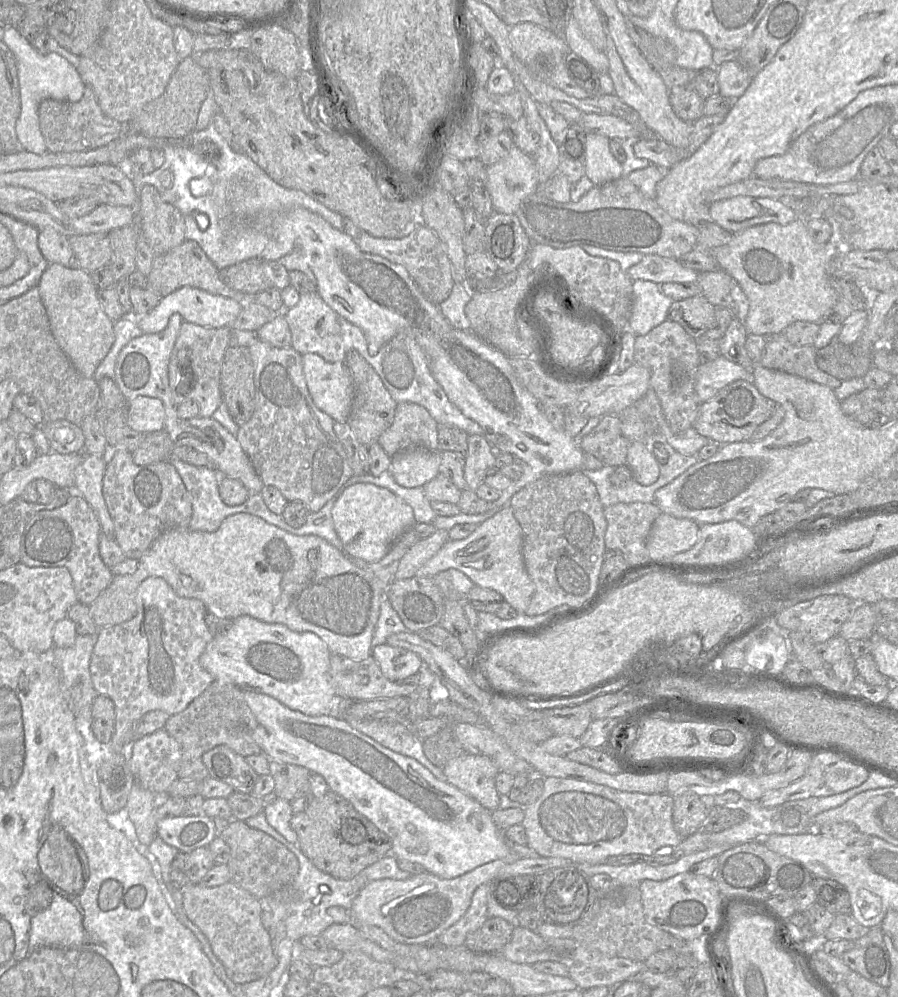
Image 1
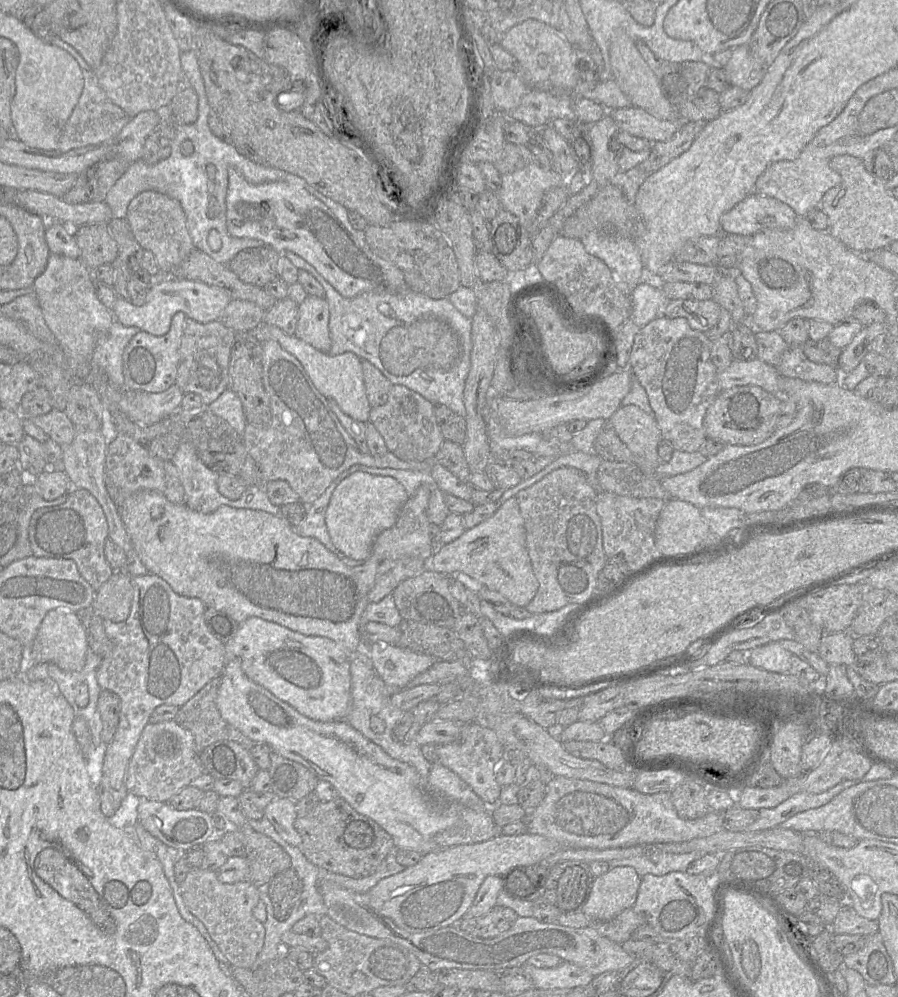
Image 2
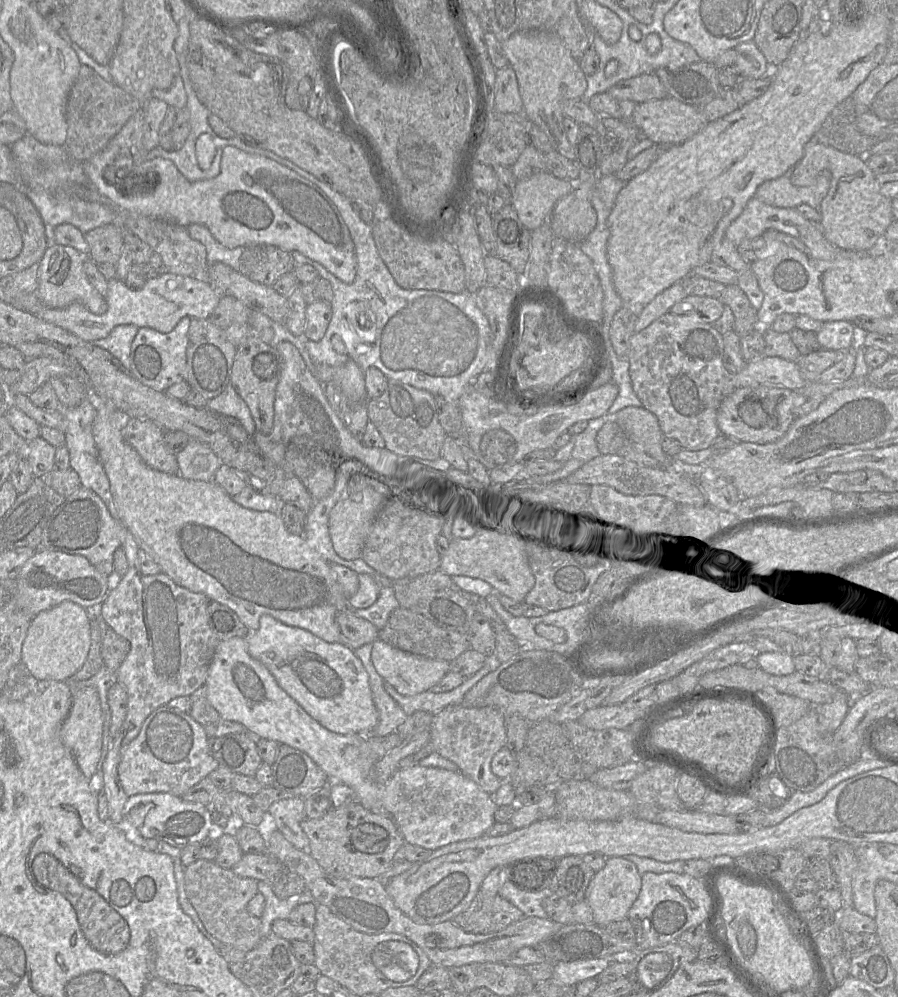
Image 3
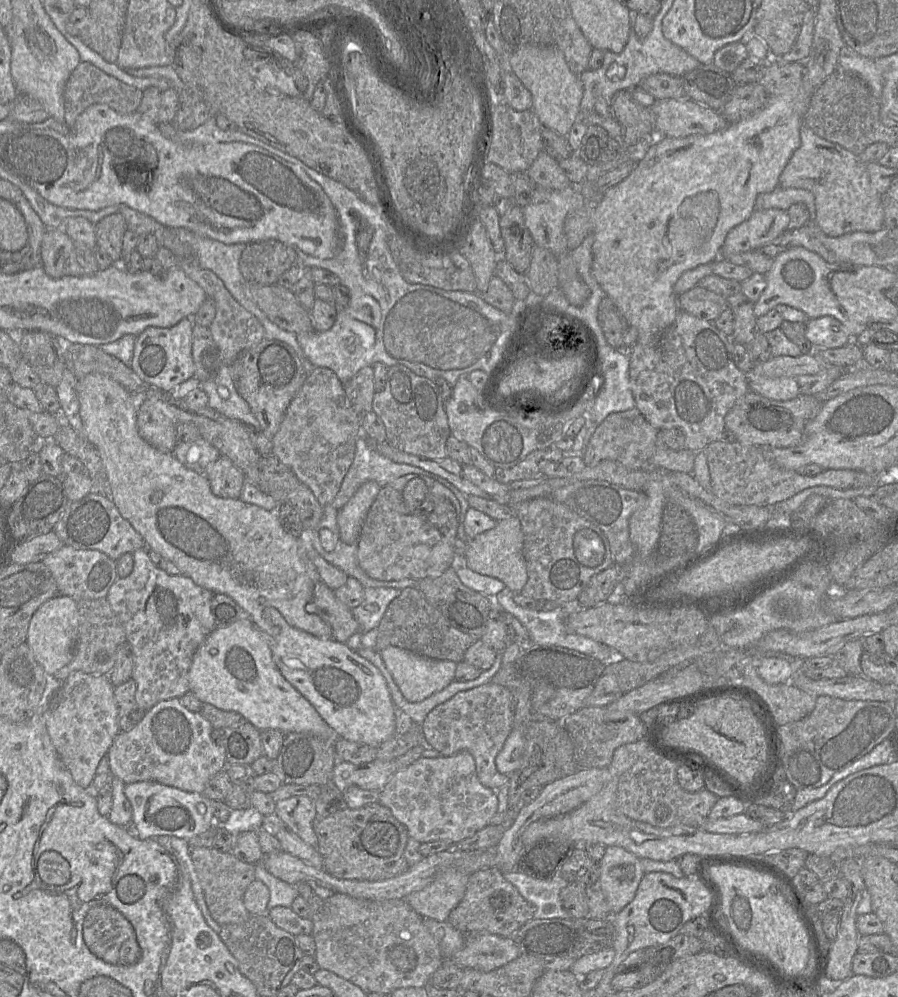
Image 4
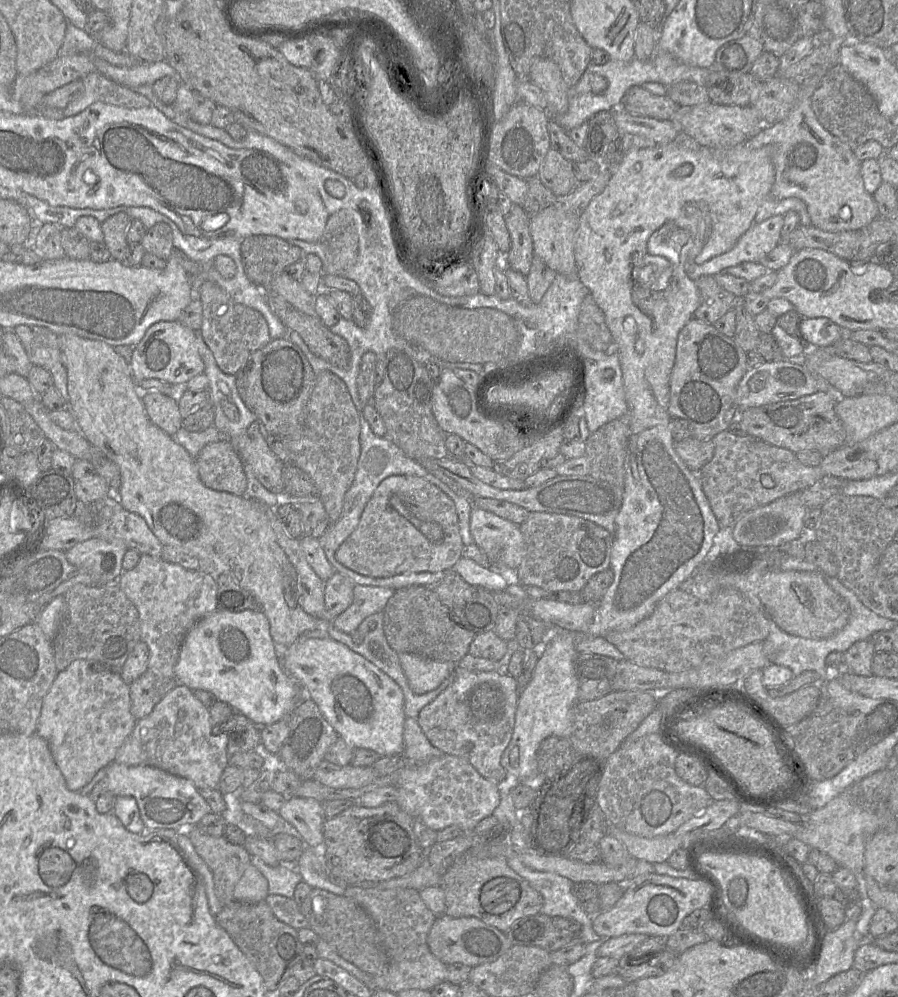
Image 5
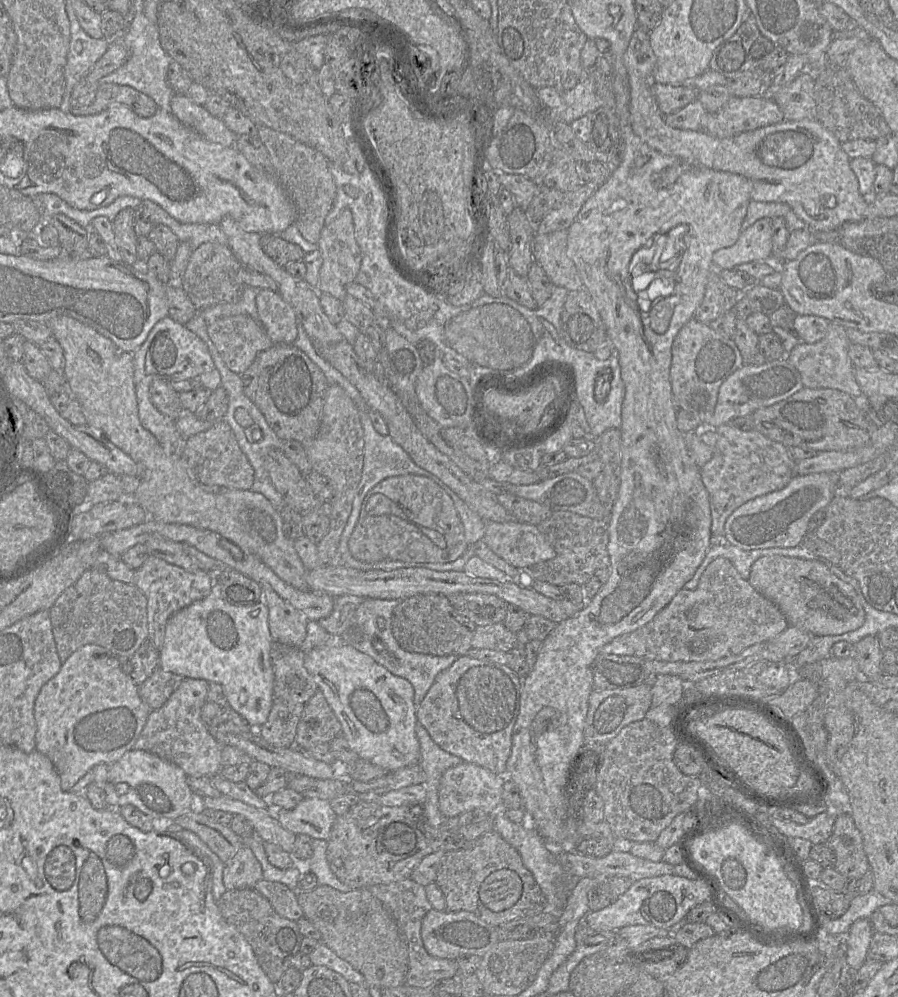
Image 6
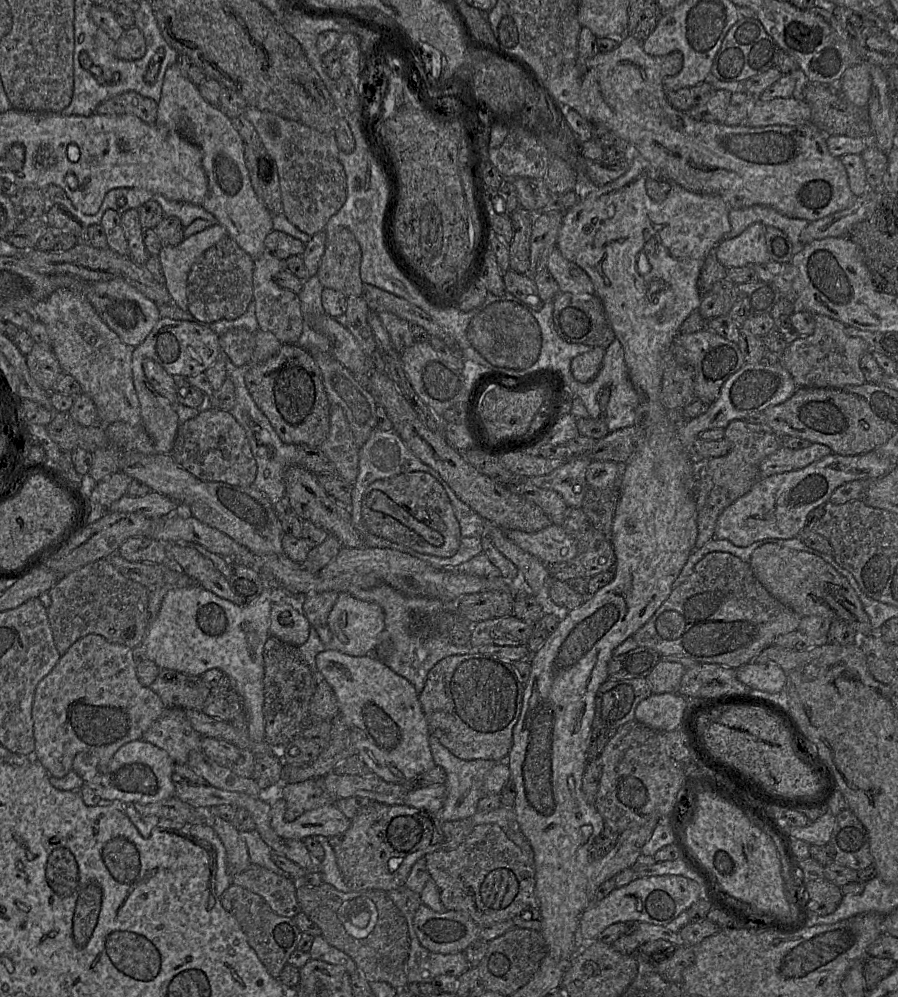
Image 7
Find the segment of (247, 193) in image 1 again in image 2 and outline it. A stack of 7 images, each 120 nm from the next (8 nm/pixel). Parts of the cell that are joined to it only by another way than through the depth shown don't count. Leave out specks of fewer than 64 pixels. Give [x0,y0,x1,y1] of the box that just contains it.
[104,49,316,265]

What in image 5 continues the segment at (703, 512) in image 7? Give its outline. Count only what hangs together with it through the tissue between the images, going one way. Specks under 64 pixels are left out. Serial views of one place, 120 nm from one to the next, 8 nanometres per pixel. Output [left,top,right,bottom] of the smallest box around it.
[697,430,824,528]

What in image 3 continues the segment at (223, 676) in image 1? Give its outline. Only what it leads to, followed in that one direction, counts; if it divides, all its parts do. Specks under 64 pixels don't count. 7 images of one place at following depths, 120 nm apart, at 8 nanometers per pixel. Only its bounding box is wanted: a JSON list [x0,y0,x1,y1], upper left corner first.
[246,615,379,734]

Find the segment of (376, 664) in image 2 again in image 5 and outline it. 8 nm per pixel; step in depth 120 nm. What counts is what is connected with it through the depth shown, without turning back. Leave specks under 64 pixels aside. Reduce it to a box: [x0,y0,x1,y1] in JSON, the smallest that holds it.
[398,653,457,695]

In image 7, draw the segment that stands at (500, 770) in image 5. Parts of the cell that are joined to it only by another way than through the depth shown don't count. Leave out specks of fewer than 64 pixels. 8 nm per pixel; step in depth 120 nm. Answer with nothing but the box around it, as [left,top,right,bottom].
[419,652,525,762]

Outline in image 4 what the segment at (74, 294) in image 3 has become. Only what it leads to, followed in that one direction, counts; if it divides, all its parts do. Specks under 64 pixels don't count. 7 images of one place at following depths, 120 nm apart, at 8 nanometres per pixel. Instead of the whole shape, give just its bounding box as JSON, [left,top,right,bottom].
[41,229,84,279]

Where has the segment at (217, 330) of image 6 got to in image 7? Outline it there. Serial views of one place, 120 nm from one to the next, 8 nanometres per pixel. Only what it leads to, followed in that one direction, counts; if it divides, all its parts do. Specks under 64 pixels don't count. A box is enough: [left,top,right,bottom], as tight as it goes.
[218,328,255,368]

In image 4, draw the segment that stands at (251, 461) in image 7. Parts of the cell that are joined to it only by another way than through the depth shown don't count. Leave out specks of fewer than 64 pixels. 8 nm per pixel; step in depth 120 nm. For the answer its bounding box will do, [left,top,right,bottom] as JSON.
[205,456,244,499]

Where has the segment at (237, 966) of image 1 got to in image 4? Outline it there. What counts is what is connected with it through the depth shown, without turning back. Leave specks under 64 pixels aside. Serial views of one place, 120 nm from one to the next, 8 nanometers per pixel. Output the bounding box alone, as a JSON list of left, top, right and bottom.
[191,847,256,925]

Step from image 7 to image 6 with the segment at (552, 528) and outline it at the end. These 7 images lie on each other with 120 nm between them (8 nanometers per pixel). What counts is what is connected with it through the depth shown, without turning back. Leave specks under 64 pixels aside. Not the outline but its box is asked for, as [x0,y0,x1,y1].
[483,520,556,570]

